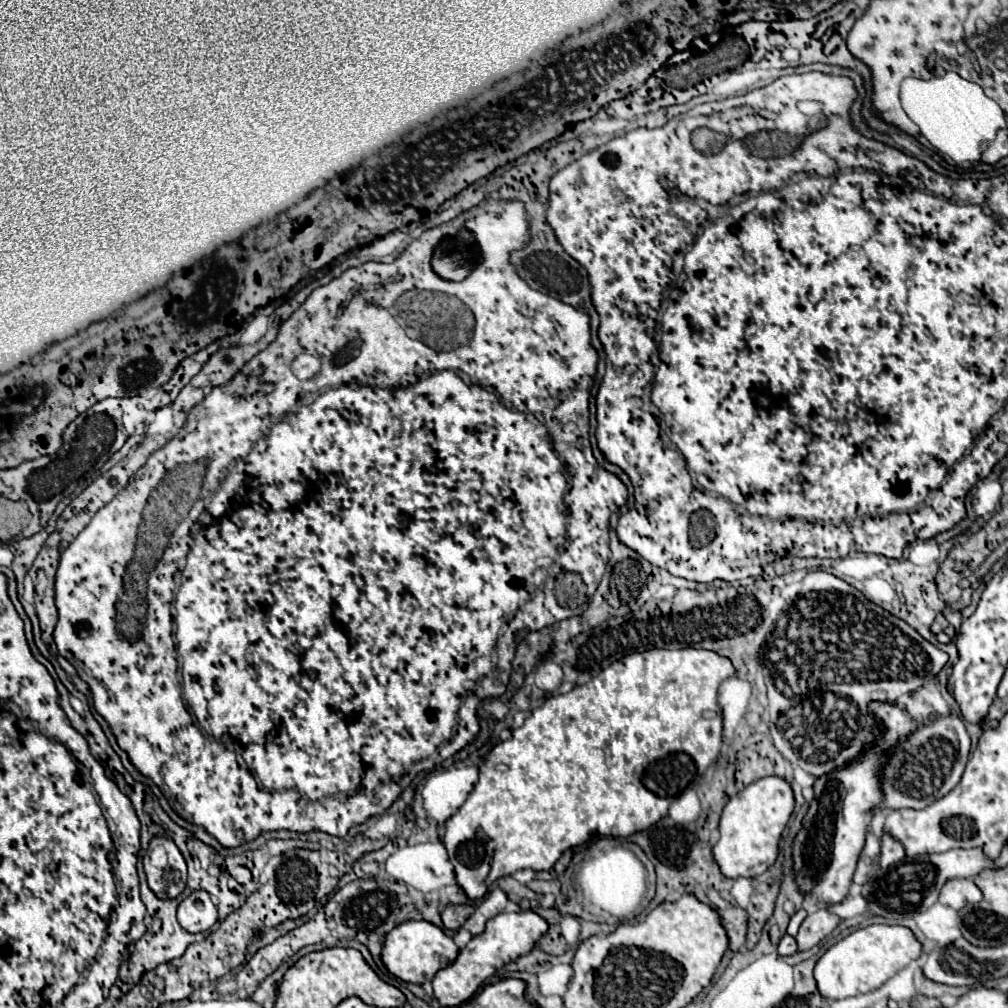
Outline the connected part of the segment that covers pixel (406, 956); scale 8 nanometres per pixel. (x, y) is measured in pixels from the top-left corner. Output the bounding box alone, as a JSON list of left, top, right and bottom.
[382,920,458,984]

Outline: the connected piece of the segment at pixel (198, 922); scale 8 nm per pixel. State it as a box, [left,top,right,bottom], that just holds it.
[178,890,216,932]

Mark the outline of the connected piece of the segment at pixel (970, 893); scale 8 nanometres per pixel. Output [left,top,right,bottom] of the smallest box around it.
[940,878,982,910]

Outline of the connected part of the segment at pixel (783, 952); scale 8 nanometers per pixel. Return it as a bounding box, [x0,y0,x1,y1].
[778,936,798,956]

